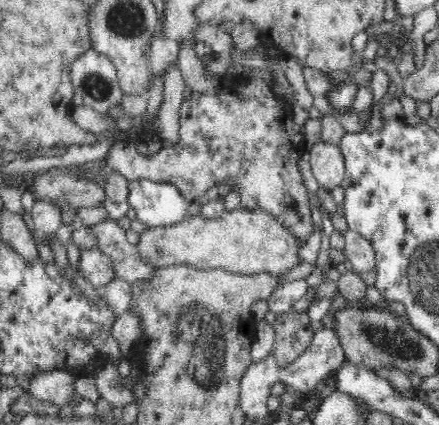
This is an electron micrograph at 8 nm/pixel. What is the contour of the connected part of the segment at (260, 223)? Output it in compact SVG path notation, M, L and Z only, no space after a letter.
M242 206L213 219L198 215L170 226L149 227L139 235L136 248L142 260L157 269L181 264L199 270L223 269L251 275L266 272L279 277L299 264L297 252L305 242L305 239L296 238L268 211L247 211Z

